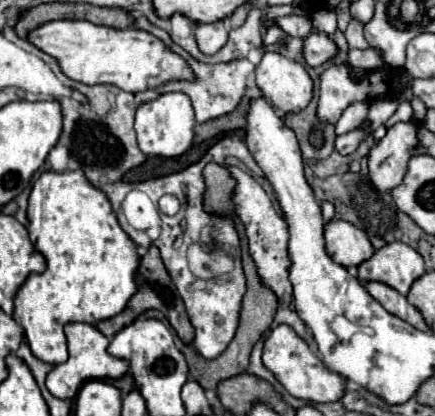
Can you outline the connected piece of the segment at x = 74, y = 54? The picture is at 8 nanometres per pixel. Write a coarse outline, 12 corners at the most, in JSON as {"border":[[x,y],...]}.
{"border":[[53,21],[29,41],[85,85],[147,91],[193,69],[141,29]]}

